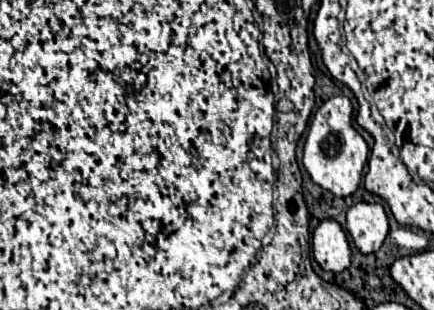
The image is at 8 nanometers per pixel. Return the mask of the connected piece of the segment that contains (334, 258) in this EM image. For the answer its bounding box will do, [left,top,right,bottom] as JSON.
[313,219,349,271]

